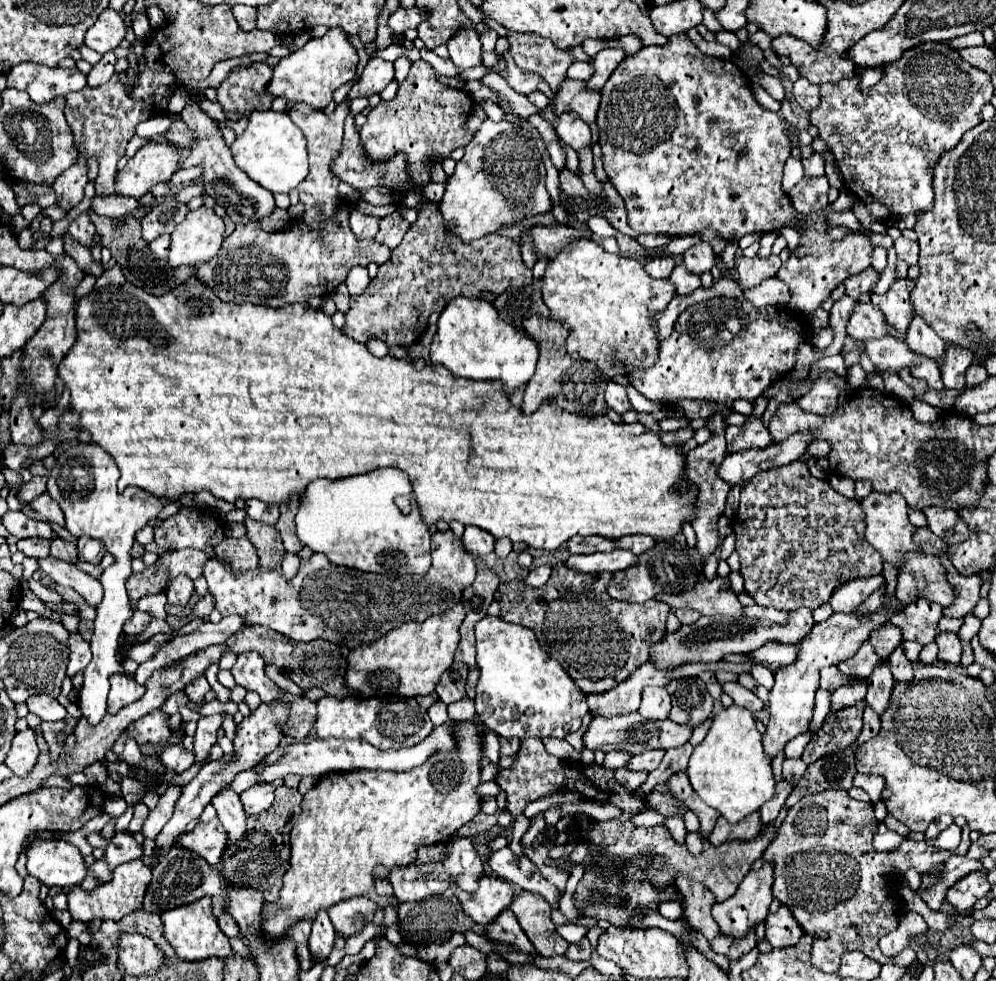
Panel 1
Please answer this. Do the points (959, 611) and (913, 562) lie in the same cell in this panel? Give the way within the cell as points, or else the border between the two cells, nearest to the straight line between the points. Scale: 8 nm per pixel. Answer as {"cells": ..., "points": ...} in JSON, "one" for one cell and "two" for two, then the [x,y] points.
{"cells":"two","points":[[940,558],[941,563],[945,568],[947,581],[951,585],[954,594],[954,602],[950,606],[943,608]]}

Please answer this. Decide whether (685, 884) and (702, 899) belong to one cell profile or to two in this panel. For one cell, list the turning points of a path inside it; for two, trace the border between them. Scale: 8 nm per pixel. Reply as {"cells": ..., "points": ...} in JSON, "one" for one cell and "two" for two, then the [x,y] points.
{"cells":"one","points":[[692,900]]}

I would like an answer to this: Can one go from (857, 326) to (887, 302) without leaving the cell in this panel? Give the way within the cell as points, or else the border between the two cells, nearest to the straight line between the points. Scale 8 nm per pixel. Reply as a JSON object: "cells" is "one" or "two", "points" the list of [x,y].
{"cells":"two","points":[[857,302],[859,304],[871,302],[874,307],[877,307],[884,313],[890,325],[893,325],[893,329]]}

